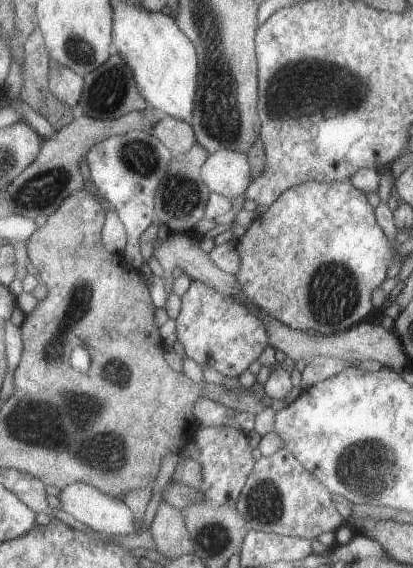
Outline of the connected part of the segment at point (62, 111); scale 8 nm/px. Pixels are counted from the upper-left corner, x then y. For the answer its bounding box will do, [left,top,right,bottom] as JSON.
[23,27,80,131]

